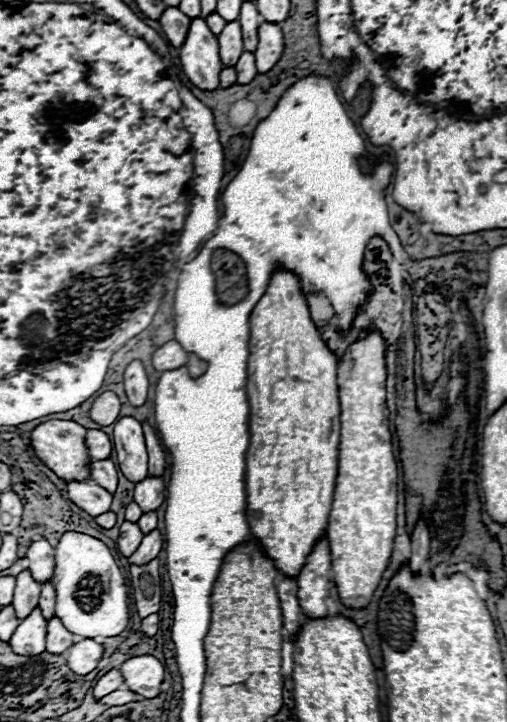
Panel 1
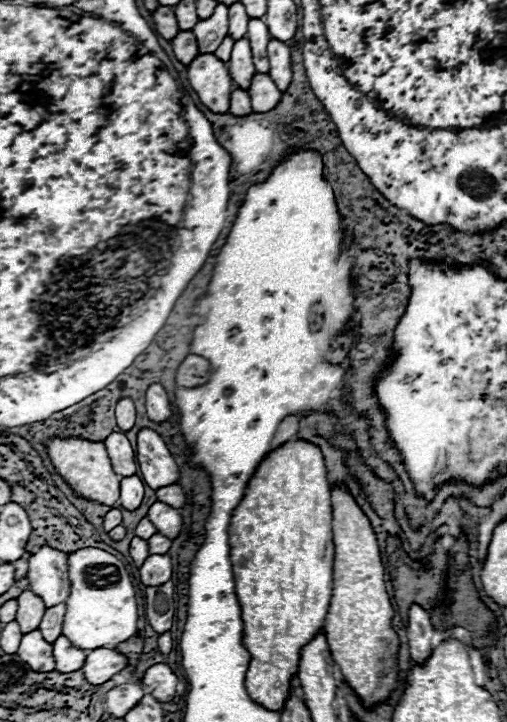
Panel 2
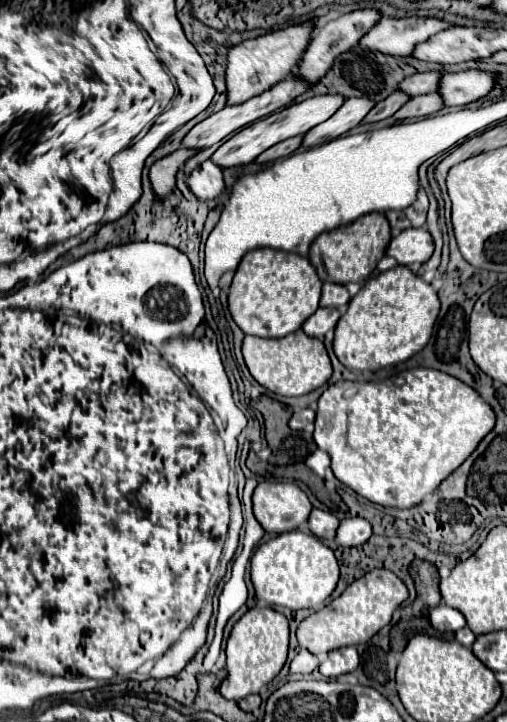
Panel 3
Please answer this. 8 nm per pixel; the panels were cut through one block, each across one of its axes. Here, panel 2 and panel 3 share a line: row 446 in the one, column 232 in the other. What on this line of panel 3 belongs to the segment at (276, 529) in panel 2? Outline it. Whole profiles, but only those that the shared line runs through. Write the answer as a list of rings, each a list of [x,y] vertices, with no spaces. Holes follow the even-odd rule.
[[[274,248],[250,250],[238,264],[230,284],[228,308],[232,320],[244,334],[260,338],[282,338],[302,326],[318,308],[322,282],[308,258]]]

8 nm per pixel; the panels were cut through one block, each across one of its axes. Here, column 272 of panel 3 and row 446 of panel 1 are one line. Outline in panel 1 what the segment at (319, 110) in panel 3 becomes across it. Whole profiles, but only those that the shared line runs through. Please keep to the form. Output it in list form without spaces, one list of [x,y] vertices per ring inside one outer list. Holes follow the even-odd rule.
[[[124,416],[114,422],[112,444],[116,452],[116,466],[130,482],[140,482],[148,476],[148,454],[142,424],[136,418]]]

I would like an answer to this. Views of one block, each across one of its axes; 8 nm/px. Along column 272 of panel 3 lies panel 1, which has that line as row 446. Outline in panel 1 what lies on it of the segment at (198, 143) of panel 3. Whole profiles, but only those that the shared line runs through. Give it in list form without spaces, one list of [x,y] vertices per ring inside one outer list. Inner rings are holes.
[[[88,430],[86,448],[92,458],[100,458],[100,460],[110,458],[110,454],[112,454],[112,442],[102,430]]]

